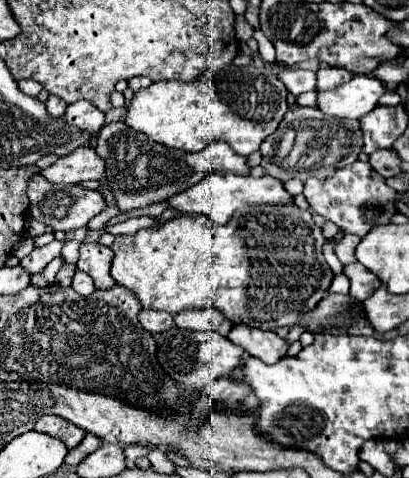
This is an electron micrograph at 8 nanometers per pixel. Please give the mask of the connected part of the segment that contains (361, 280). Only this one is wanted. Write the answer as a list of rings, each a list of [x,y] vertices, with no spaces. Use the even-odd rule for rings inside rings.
[[[361,263],[347,265],[343,269],[343,273],[349,277],[349,281],[351,281],[351,297],[355,297],[357,301],[365,301],[381,285],[379,277],[375,273],[371,273],[367,267],[363,267]]]

